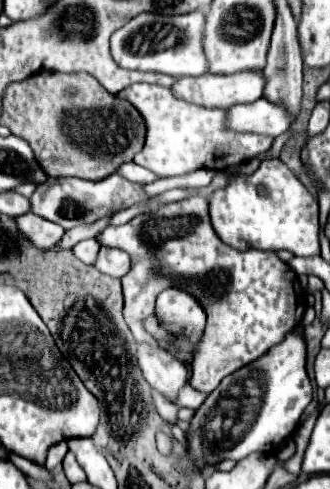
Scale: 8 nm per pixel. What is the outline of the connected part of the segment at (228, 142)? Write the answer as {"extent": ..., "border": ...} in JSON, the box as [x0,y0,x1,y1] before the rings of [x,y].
{"extent":[121,83,273,177],"border":[[[135,83],[123,89],[121,99],[133,103],[147,123],[147,141],[143,151],[135,157],[135,163],[153,171],[157,177],[183,175],[197,169],[227,171],[239,163],[245,163],[259,153],[265,153],[273,145],[273,137],[257,133],[239,133],[227,129],[227,111],[197,107],[185,99],[175,97],[175,93],[161,85]]]}

